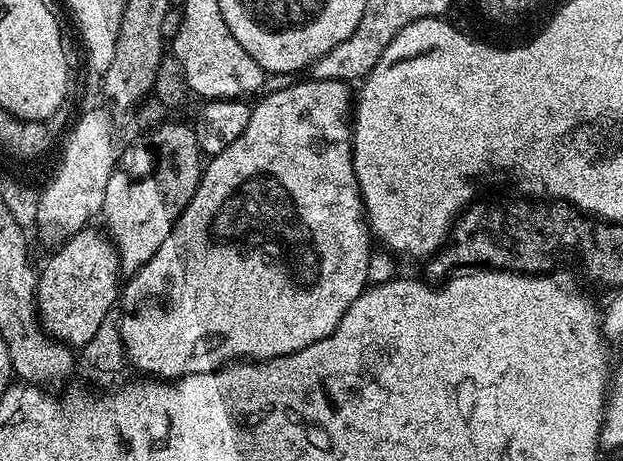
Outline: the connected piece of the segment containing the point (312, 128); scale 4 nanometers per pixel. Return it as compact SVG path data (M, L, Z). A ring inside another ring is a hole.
M305 79L305 81L300 81L300 82L298 82L298 83L297 83L297 85L296 85L296 82L295 82L295 83L290 83L290 84L289 84L289 85L288 85L288 86L287 86L287 87L285 87L285 88L284 88L284 89L278 89L278 90L275 90L275 91L272 91L272 92L269 92L269 93L268 93L268 94L267 94L267 95L268 95L268 96L269 96L269 97L264 97L264 98L262 98L262 99L261 99L261 101L260 101L260 102L258 102L258 103L257 103L257 102L255 102L255 104L253 104L253 105L252 105L252 114L251 114L251 115L250 115L250 123L246 123L246 131L242 131L242 135L238 135L238 139L237 139L237 140L236 140L236 141L235 141L235 142L234 142L234 143L230 143L230 147L226 147L226 151L222 151L222 152L221 152L221 153L220 153L220 154L218 154L218 155L217 155L217 157L214 157L214 158L211 158L211 160L209 160L209 161L208 161L208 162L207 162L207 165L206 165L206 168L205 168L205 169L204 169L204 170L203 170L203 173L202 173L202 176L201 176L201 178L200 178L200 186L198 186L198 187L197 187L197 189L196 189L196 193L195 193L195 195L193 195L193 196L192 196L192 198L191 198L191 199L190 199L190 200L188 200L188 206L186 206L186 207L185 207L185 209L184 209L184 211L183 211L183 213L181 213L181 214L180 214L180 216L179 216L179 217L177 217L177 218L176 218L176 223L175 223L175 225L173 225L173 227L172 227L172 230L171 230L171 231L170 231L170 235L169 235L169 236L168 236L168 238L167 238L167 239L166 239L166 243L162 243L162 244L161 244L161 245L160 245L160 246L159 246L159 247L158 247L158 251L157 251L157 252L156 252L156 254L154 254L154 256L152 256L152 258L151 258L151 259L150 259L150 260L149 260L149 261L147 261L147 262L146 262L146 263L145 263L145 265L143 265L143 266L142 266L142 268L140 268L140 269L139 269L139 270L138 270L138 271L137 271L137 273L135 273L135 275L134 275L134 276L133 276L133 277L132 277L132 278L131 278L131 281L132 281L132 283L131 283L131 285L130 285L130 289L129 289L129 291L128 291L128 301L129 301L129 303L130 303L130 304L132 304L132 314L130 314L130 315L129 315L129 317L128 317L128 319L127 319L127 321L126 321L126 323L125 323L125 322L124 322L124 334L125 334L125 340L124 340L124 348L125 348L125 350L126 350L126 357L127 357L127 360L128 360L128 361L129 361L129 362L131 362L131 361L133 361L133 363L134 363L134 364L136 364L136 365L137 365L137 367L138 367L138 368L140 368L140 369L141 369L141 371L142 371L142 372L144 372L144 373L141 373L141 374L144 374L144 375L151 375L151 376L152 376L152 377L153 377L153 378L156 378L156 379L175 379L175 378L177 378L177 377L185 377L185 376L186 376L186 375L190 375L190 374L191 374L191 373L212 373L212 372L213 372L213 371L215 371L215 369L223 369L223 368L224 368L224 366L225 366L225 365L227 365L227 364L229 364L229 363L235 363L235 362L237 362L237 361L239 361L239 360L241 360L241 359L267 359L267 358L270 358L270 357L285 357L285 355L286 355L286 354L287 354L287 353L293 353L293 352L294 352L294 351L298 351L298 350L299 350L299 349L301 349L301 348L302 348L302 347L306 347L306 346L307 346L307 345L309 345L309 344L310 344L310 343L314 343L314 342L315 342L315 341L320 341L320 340L321 340L321 339L322 339L322 338L324 338L324 337L328 337L328 336L330 336L330 335L331 335L331 334L332 334L332 332L334 332L334 331L335 331L335 330L336 330L336 328L337 328L337 327L338 327L338 323L339 323L339 322L340 322L340 320L341 320L341 319L342 319L342 315L346 315L346 311L347 311L347 310L348 310L348 308L350 308L350 306L352 306L352 304L353 304L353 303L354 303L354 299L358 299L358 298L359 298L359 297L360 297L360 294L361 294L361 293L363 293L363 292L364 292L364 290L365 290L365 288L366 288L366 286L367 286L367 285L368 285L368 284L369 284L369 281L368 281L368 241L369 241L369 242L370 242L370 228L369 228L369 222L368 222L368 221L367 221L367 220L366 220L366 214L365 214L365 212L364 212L364 199L363 199L363 197L361 197L361 195L360 195L360 184L359 184L359 183L358 183L358 182L357 182L357 181L356 181L356 172L355 172L355 171L354 171L354 167L353 167L353 166L352 166L352 127L351 127L351 124L350 124L350 110L351 110L351 109L352 109L352 108L353 108L353 105L354 105L354 97L353 97L353 94L352 94L352 93L351 93L351 92L350 92L350 93L349 93L349 94L348 94L348 89L349 89L349 86L348 86L348 85L347 85L347 84L345 84L345 82L342 82L342 81L313 81L313 80L311 80L311 79Z

